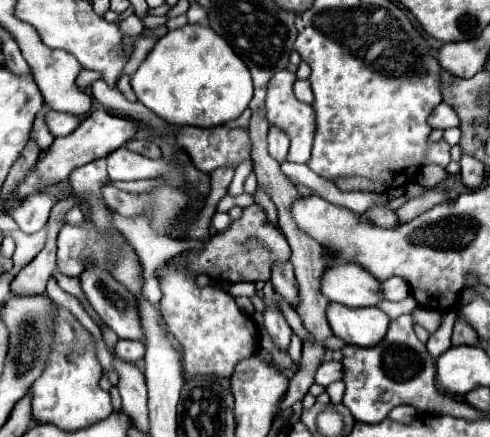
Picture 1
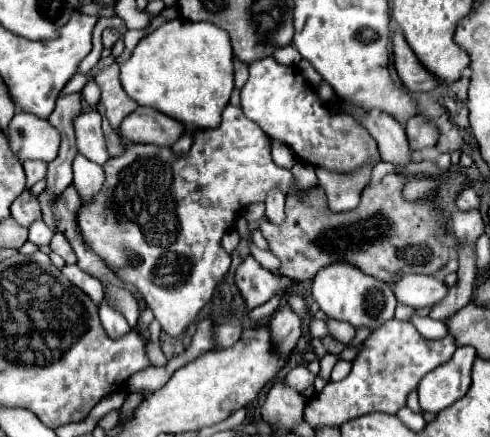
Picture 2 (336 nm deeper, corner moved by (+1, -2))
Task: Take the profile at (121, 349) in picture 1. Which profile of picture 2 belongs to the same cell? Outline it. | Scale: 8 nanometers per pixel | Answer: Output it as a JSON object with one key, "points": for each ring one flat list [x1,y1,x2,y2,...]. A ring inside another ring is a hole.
{"points":[[106,300,100,304,100,322,102,322,106,334,110,338,114,338,114,340,116,338,122,338,124,334,128,334,132,330,128,326,128,322,124,320,124,316,120,312,116,312,112,306,108,306]]}

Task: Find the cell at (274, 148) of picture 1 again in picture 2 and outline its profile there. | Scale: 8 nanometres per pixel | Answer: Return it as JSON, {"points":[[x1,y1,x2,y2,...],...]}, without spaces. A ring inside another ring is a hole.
{"points":[[274,188,266,196,266,218,272,222,284,220,284,192,280,188]]}

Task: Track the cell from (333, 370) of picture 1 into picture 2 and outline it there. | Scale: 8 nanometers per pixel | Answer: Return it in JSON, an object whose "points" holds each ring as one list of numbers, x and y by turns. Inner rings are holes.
{"points":[[296,366,294,370,288,372,286,380,288,380,288,384,290,384,292,388,296,388,298,392,304,392,306,388,310,388,310,386,314,384,316,376,314,376,306,366]]}

